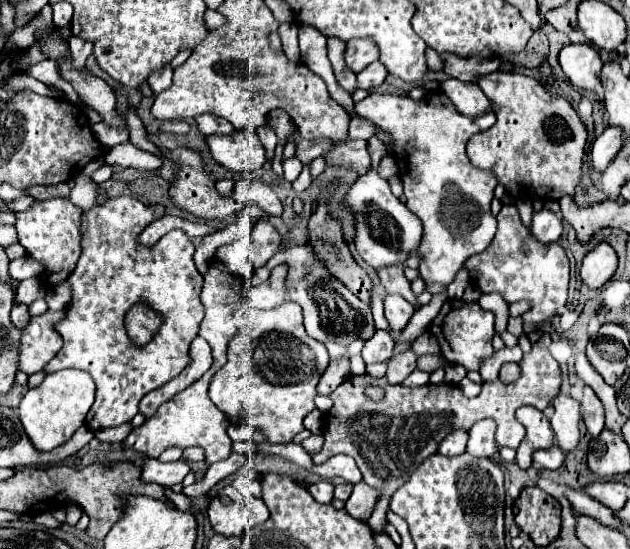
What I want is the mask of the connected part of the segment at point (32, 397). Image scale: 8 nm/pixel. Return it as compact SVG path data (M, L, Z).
M61 369L45 377L45 381L25 393L19 405L19 419L31 443L39 451L51 451L73 437L73 433L85 423L85 417L95 399L95 385L89 373L79 369Z

